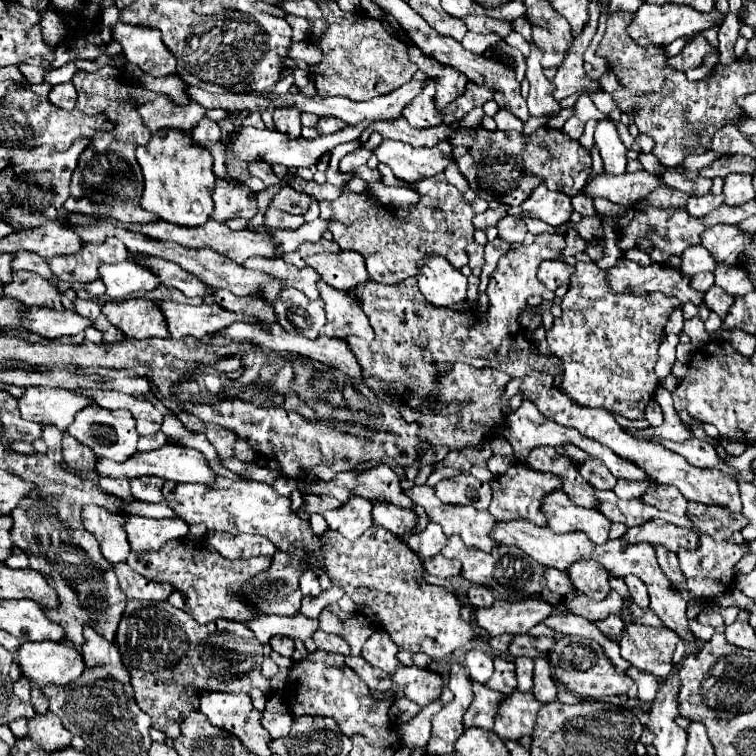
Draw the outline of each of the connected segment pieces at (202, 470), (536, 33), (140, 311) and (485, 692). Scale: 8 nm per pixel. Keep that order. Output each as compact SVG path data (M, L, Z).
M167 443L167 445L163 445L161 449L155 449L155 451L145 451L145 453L137 451L131 459L127 459L123 463L115 463L111 459L97 457L95 459L95 473L99 477L115 477L115 479L119 479L119 477L133 479L133 477L143 477L143 475L155 475L155 477L169 479L169 481L175 481L175 483L211 483L211 479L215 479L215 473L209 469L201 451L181 447L181 445L173 445L173 443Z
M553 17L547 21L547 27L531 23L533 41L543 51L541 65L545 69L559 67L563 63L563 53L567 51L567 45L571 45L571 27L563 17Z
M131 299L123 303L106 303L103 313L109 323L119 327L131 339L169 337L165 315L155 301Z
M471 681L471 683L473 683L475 699L473 699L471 707L467 709L467 715L463 717L463 725L465 725L465 729L469 729L469 727L491 729L495 711L499 707L499 703L503 701L503 693L491 691L489 687L475 683L475 681Z

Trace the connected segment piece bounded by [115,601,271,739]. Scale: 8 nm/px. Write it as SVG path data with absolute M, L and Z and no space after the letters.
M127 601L115 643L121 651L123 665L131 673L137 705L153 719L153 727L171 739L179 737L183 717L199 709L197 693L249 693L251 689L267 691L271 685L261 673L263 655L249 651L255 637L243 623L215 621L197 625L191 615L167 601Z

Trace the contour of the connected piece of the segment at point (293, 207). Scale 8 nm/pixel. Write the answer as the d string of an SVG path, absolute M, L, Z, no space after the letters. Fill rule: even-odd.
M287 185L285 189L281 189L281 191L273 197L273 201L271 201L271 207L277 207L277 209L287 211L287 213L291 213L291 215L301 215L301 213L305 213L305 211L307 211L307 205L309 205L309 199L307 199L303 193L291 189L289 185Z

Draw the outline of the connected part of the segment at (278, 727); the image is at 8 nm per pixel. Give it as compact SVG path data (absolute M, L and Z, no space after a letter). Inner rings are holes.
M269 711L261 713L261 725L269 731L271 739L289 735L291 723L293 723L291 715L279 715L279 713L269 713Z

